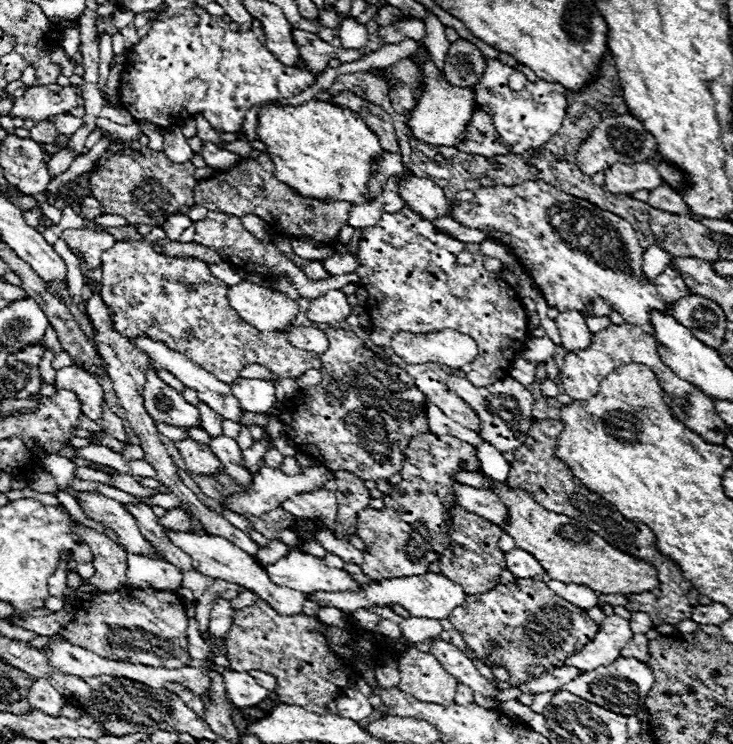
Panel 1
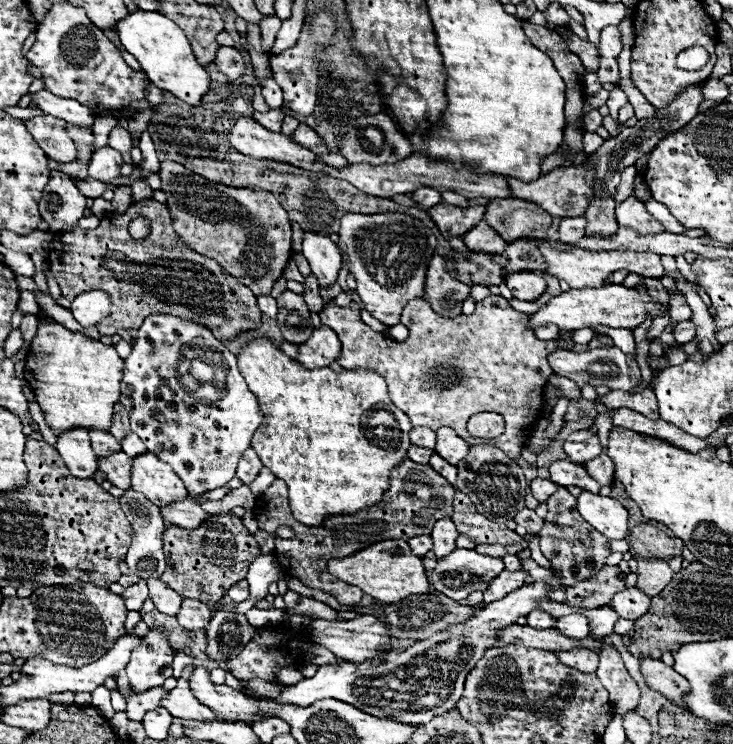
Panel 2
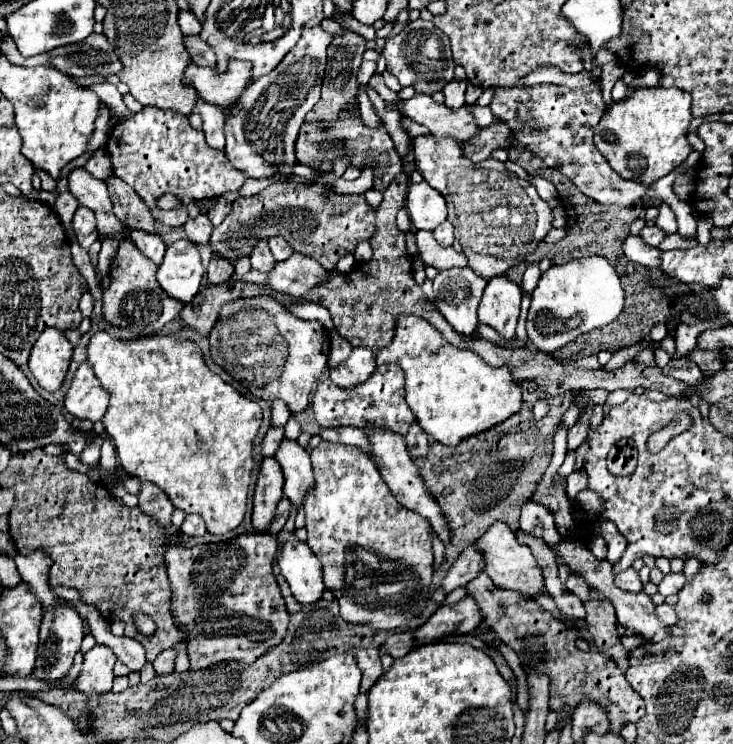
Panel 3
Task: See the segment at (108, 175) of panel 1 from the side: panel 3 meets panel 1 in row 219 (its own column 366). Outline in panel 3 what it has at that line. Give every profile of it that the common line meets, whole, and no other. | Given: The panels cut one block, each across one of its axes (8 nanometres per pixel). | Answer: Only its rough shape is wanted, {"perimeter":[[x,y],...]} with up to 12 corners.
{"perimeter":[[356,104],[334,122],[304,122],[296,160],[318,170],[346,160],[372,168],[374,190],[400,174],[384,126],[368,128]]}

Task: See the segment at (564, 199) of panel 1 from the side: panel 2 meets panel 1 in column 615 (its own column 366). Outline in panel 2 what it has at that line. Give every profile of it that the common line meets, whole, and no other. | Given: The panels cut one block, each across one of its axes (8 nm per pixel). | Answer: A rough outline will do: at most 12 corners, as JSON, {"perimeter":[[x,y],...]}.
{"perimeter":[[348,212],[338,248],[382,324],[424,296],[436,236],[408,214]]}

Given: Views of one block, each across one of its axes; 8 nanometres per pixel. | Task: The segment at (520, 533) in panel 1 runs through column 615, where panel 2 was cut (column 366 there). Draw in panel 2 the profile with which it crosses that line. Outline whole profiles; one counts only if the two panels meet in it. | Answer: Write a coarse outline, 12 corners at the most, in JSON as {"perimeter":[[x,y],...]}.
{"perimeter":[[402,538],[330,560],[328,572],[384,604],[428,592]]}

